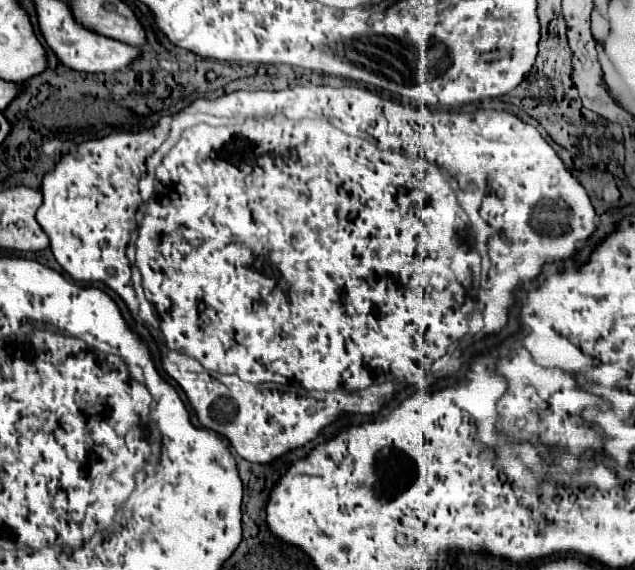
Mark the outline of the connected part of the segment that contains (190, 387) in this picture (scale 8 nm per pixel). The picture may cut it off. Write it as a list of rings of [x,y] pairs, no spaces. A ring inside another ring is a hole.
[[[290,66],[290,68],[296,68],[298,70],[298,84],[296,86],[290,86],[290,88],[282,88],[282,91],[274,91],[274,90],[244,90],[244,88],[238,88],[235,91],[230,91],[230,87],[236,87],[236,81],[234,83],[229,83],[224,86],[225,95],[216,99],[208,99],[208,98],[199,98],[192,102],[187,108],[180,111],[178,114],[173,116],[162,116],[154,126],[150,129],[141,128],[139,130],[129,130],[125,131],[122,130],[120,132],[114,132],[114,134],[110,134],[110,136],[104,136],[104,138],[98,138],[98,140],[86,140],[86,142],[82,142],[82,144],[78,144],[78,148],[76,148],[76,152],[70,152],[70,154],[66,154],[60,162],[58,162],[58,166],[54,166],[54,170],[50,172],[50,174],[46,174],[46,178],[42,180],[42,194],[44,194],[44,202],[42,202],[42,206],[38,208],[38,212],[36,212],[36,220],[38,220],[38,224],[42,226],[42,230],[46,232],[46,236],[50,238],[50,250],[52,250],[52,254],[54,254],[54,258],[56,258],[56,262],[62,266],[62,270],[66,272],[66,274],[70,274],[70,278],[72,280],[76,280],[76,282],[104,282],[108,288],[112,288],[122,300],[124,300],[125,304],[127,305],[131,315],[133,318],[136,318],[138,314],[138,300],[136,298],[136,294],[144,294],[144,298],[148,298],[148,302],[154,306],[154,312],[156,312],[156,316],[158,316],[158,328],[156,328],[156,336],[154,336],[155,340],[160,341],[162,343],[162,339],[160,336],[164,336],[164,344],[165,346],[159,346],[161,352],[161,362],[162,368],[164,368],[164,372],[172,378],[172,380],[176,380],[178,384],[180,384],[180,388],[186,392],[186,396],[188,396],[188,400],[190,400],[190,406],[194,408],[194,412],[196,412],[196,418],[198,418],[198,422],[202,424],[202,428],[204,430],[212,430],[212,432],[216,432],[216,434],[222,434],[222,436],[226,436],[228,438],[228,442],[232,444],[232,448],[238,452],[238,456],[240,458],[244,458],[244,460],[248,460],[248,462],[254,462],[254,464],[270,464],[272,460],[276,460],[276,458],[280,458],[280,456],[284,456],[284,454],[288,454],[290,450],[296,450],[296,448],[300,448],[300,446],[304,446],[304,444],[308,444],[308,442],[312,442],[312,440],[316,440],[320,434],[322,434],[322,430],[326,428],[326,426],[330,426],[332,422],[336,422],[342,414],[362,414],[362,416],[372,416],[372,414],[376,414],[376,412],[380,412],[384,406],[386,406],[386,402],[388,400],[392,400],[392,396],[394,396],[394,392],[396,392],[396,388],[370,388],[370,390],[364,390],[364,388],[368,388],[368,386],[372,386],[374,382],[378,382],[378,380],[386,380],[386,378],[390,378],[390,380],[400,380],[400,382],[404,382],[404,376],[410,376],[410,374],[418,374],[418,370],[422,370],[424,374],[428,374],[430,372],[430,368],[432,368],[432,364],[438,360],[438,358],[444,358],[446,354],[448,354],[448,346],[452,346],[454,342],[458,342],[458,340],[462,340],[466,334],[468,334],[468,316],[472,314],[472,310],[474,310],[474,292],[476,292],[476,288],[478,288],[478,280],[480,280],[480,270],[481,277],[483,277],[482,284],[480,284],[480,292],[478,292],[478,314],[482,316],[482,332],[478,332],[478,330],[474,330],[472,334],[482,334],[482,338],[484,336],[494,336],[494,334],[498,334],[506,324],[508,324],[508,312],[510,312],[510,308],[514,306],[514,290],[520,290],[526,282],[532,282],[532,280],[536,280],[540,274],[542,274],[542,268],[544,268],[544,264],[552,264],[552,262],[560,262],[560,260],[564,260],[564,258],[570,258],[574,252],[576,252],[576,248],[578,248],[578,244],[580,242],[584,242],[584,240],[588,240],[590,236],[592,236],[592,232],[596,230],[596,212],[594,212],[594,206],[592,206],[592,202],[590,202],[590,196],[588,196],[588,192],[584,190],[584,186],[566,170],[566,166],[564,166],[564,162],[558,158],[558,154],[554,152],[554,148],[542,138],[542,134],[534,128],[534,126],[530,126],[530,124],[524,124],[520,118],[516,118],[514,114],[508,114],[508,112],[504,112],[504,110],[474,110],[474,112],[464,112],[464,110],[442,110],[442,112],[438,112],[438,110],[433,110],[426,106],[425,104],[418,104],[416,106],[404,106],[400,102],[393,100],[393,99],[386,99],[381,98],[378,93],[373,93],[370,90],[366,90],[366,88],[358,87],[357,85],[348,85],[340,88],[330,88],[330,86],[310,86],[306,85],[306,71],[302,68]],[[300,88],[312,88],[317,89],[317,91],[325,91],[326,94],[322,94],[322,92],[288,92],[288,90],[300,90]],[[169,136],[175,136],[176,138],[180,137],[180,140],[177,140],[176,144],[174,144],[174,148],[168,152],[168,154],[162,152],[162,144],[166,141],[168,142]],[[142,201],[146,203],[146,208],[143,211],[136,210],[140,208],[140,204]],[[468,207],[479,207],[480,214],[482,214],[482,218],[496,230],[496,234],[490,238],[493,233],[493,229],[481,218],[478,211],[468,212]],[[478,215],[479,215],[479,234],[474,235],[472,232],[472,222],[470,219],[473,220],[473,225],[478,228]],[[194,362],[200,362],[208,372],[220,372],[219,378],[221,378],[221,383],[218,380],[214,380],[210,374],[206,374],[206,370],[202,370],[202,366],[194,366]],[[266,382],[272,382],[272,384],[278,384],[278,386],[282,386],[282,388],[286,388],[286,390],[294,390],[294,391],[287,391],[287,392],[279,392],[278,390],[270,390],[270,389],[260,389],[259,387],[252,385],[252,384],[266,384]],[[296,390],[308,390],[308,392],[314,392],[314,390],[318,390],[318,392],[334,392],[334,390],[338,390],[338,392],[334,392],[334,394],[324,394],[324,398],[318,398],[318,400],[312,400],[312,398],[308,398],[306,395],[300,395],[296,393]]]

